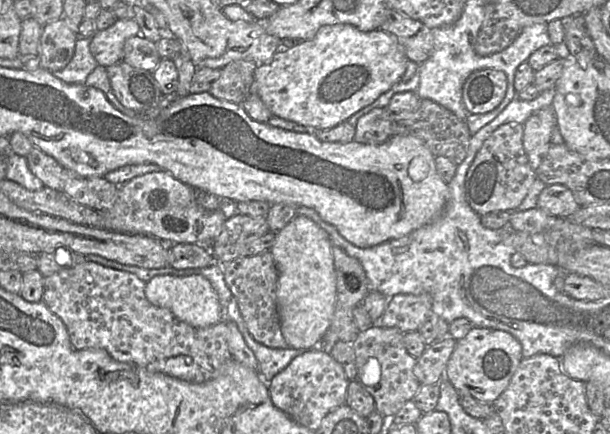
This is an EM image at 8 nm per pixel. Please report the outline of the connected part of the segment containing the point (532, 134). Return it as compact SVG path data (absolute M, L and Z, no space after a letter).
M551 106L536 111L523 124L523 147L534 171L551 144L550 138L555 127L556 117Z

